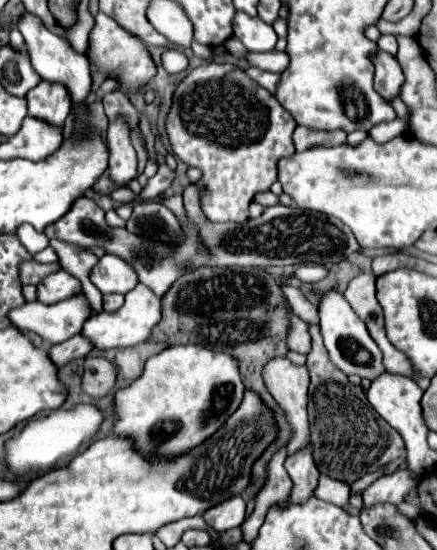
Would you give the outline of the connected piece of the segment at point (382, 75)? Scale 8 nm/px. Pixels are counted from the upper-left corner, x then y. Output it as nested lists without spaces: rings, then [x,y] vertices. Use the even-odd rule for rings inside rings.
[[[380,49],[370,59],[372,59],[374,71],[376,71],[374,87],[384,99],[390,101],[394,95],[398,95],[398,89],[402,85],[402,69],[400,69],[396,57],[392,57],[390,53],[384,53]]]

